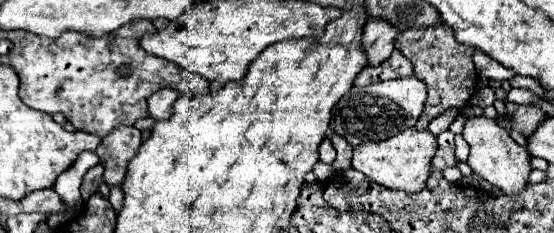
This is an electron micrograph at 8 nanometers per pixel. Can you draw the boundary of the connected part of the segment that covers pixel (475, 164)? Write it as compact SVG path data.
M486 116L468 118L466 124L464 124L464 130L462 130L462 138L470 146L468 166L476 174L480 174L484 180L488 180L490 184L498 186L506 194L520 192L520 188L526 186L528 174L532 172L532 168L530 168L530 154L528 154L526 148L516 144L502 126L498 126L494 120L486 118Z

